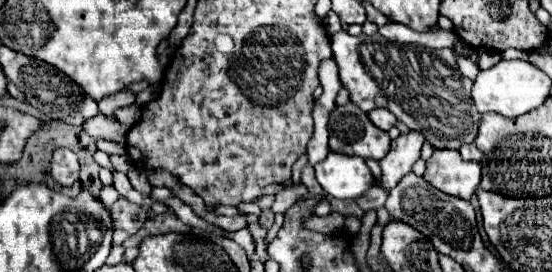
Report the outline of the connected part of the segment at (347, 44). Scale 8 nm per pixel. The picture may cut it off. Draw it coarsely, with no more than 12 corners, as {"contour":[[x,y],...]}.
{"contour":[[331,36],[361,110],[389,108],[435,148],[481,114],[451,48]]}

